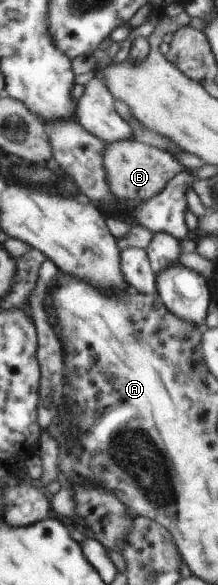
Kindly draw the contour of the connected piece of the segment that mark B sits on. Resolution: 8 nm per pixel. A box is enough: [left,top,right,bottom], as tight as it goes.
[103,140,183,203]

